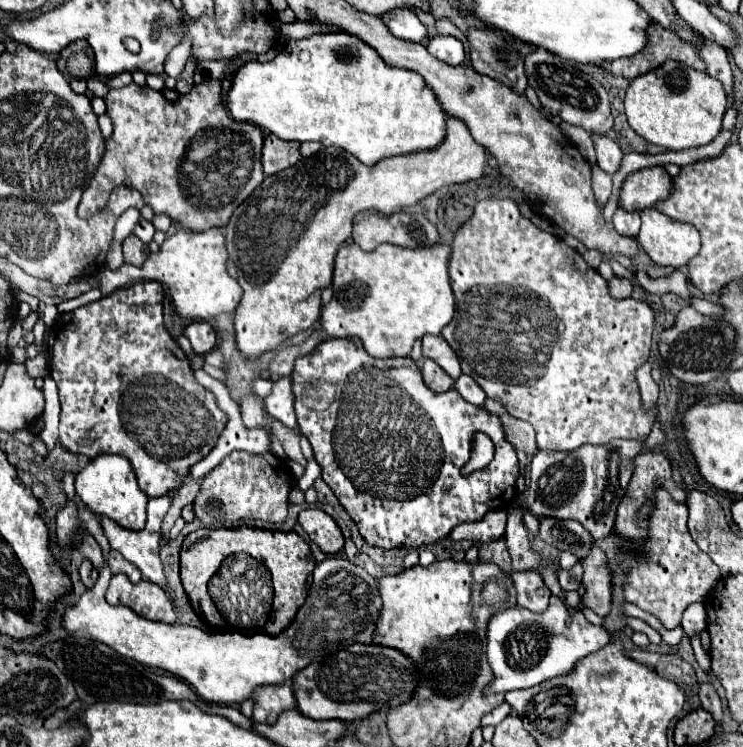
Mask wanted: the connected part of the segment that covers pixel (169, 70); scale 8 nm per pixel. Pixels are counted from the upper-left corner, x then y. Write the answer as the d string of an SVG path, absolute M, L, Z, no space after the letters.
M189 39L181 41L169 55L167 55L167 61L165 61L165 75L169 77L179 77L187 59L191 55L191 43Z

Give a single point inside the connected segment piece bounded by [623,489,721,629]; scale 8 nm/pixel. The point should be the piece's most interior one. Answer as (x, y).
(674, 572)

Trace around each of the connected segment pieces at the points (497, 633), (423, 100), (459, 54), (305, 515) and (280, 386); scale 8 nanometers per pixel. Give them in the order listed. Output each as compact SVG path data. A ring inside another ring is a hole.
M551 595L549 607L543 613L533 613L519 605L499 611L487 625L487 659L495 673L495 681L487 691L507 693L539 685L553 677L569 675L583 657L599 651L607 643L607 629L591 625L581 611L569 613L565 601L557 595Z
M345 31L289 41L273 61L245 63L233 75L227 107L235 121L249 121L287 141L317 141L321 145L341 147L365 165L375 165L395 155L437 149L447 131L447 113L421 75L385 63L373 47Z
M437 35L433 39L429 39L429 45L427 45L429 53L433 57L437 57L439 61L447 63L447 65L461 65L465 61L465 51L463 51L463 43L455 37L443 37L443 35Z
M303 509L299 513L299 523L309 535L311 541L315 541L323 553L335 555L343 549L343 533L333 521L331 515L327 515L321 509Z
M281 377L273 383L269 397L265 397L265 409L273 419L279 419L289 429L297 427L297 417L293 409L293 389L289 377Z

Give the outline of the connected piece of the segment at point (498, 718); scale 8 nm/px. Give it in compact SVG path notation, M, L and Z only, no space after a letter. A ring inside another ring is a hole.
M501 703L499 707L495 707L491 713L487 713L481 720L481 727L486 726L496 726L507 717L511 713L511 709L509 709L509 705L507 703Z

